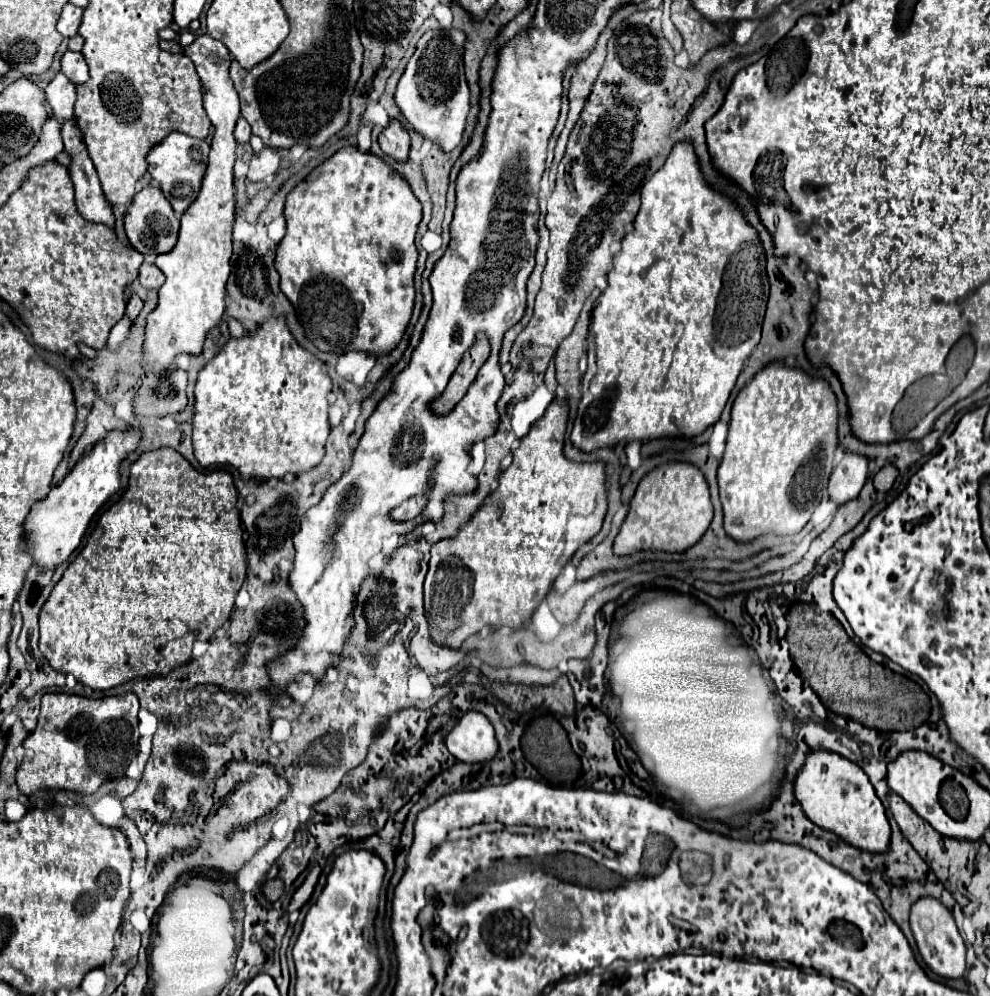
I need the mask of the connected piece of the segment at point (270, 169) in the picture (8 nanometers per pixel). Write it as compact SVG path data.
M265 147L261 153L253 155L247 179L249 181L269 181L279 169L279 151Z

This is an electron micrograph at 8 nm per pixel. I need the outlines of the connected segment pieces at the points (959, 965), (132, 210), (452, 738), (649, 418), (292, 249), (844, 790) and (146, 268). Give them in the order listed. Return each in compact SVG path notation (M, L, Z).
M931 897L917 901L911 907L911 931L913 931L913 937L917 941L917 949L921 953L921 959L935 975L945 977L945 979L965 977L965 973L967 973L965 943L957 931L957 925L955 925L951 911L945 905L939 905L939 901L931 901Z
M147 185L139 193L133 195L133 201L125 213L125 233L127 233L129 243L147 257L167 253L175 247L177 233L179 233L179 219L175 217L171 203L165 199L159 187Z
M465 713L455 729L447 735L447 749L463 763L483 763L497 755L499 743L495 729L483 713Z
M681 141L671 151L665 165L643 185L641 193L641 211L633 223L633 233L627 233L623 239L621 253L613 259L613 267L609 271L609 285L597 299L593 313L591 313L591 325L587 335L587 357L589 365L581 381L581 403L577 409L577 417L571 431L571 445L579 451L597 451L603 447L615 447L619 443L631 443L631 441L651 441L661 437L681 437L691 439L701 435L709 425L717 423L723 407L735 387L735 381L743 369L745 359L751 355L751 351L757 347L761 337L761 323L765 315L765 305L769 297L769 281L765 273L765 253L759 243L759 237L753 227L747 225L741 211L735 207L733 201L723 197L721 193L713 191L707 183L703 183L703 175L699 173L699 165L693 153L691 143Z
M343 147L287 195L285 219L287 233L277 247L275 269L281 275L281 291L295 307L305 337L319 351L337 355L345 351L363 351L375 357L391 353L403 339L415 305L415 233L421 221L421 203L407 181L373 153Z
M815 751L807 755L803 769L795 779L795 797L805 815L825 831L839 835L845 843L867 853L887 853L891 827L885 817L885 807L875 795L873 785L859 765L831 751Z
M143 263L139 271L139 281L145 289L159 289L165 283L165 275L151 263Z

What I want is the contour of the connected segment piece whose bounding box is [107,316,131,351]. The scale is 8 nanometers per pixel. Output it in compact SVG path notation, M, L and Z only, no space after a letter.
M123 317L110 331L107 347L116 351L121 343L127 338L129 329L131 326L131 321L128 317Z

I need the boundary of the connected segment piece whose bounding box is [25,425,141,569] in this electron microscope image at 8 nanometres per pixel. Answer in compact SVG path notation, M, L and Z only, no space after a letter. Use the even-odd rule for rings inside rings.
M129 427L125 431L109 431L99 443L85 453L67 477L57 483L43 501L37 501L25 521L27 525L27 549L33 557L33 563L39 563L41 569L53 569L59 563L67 561L69 555L79 547L89 521L101 509L101 505L119 491L119 465L121 461L139 447L141 427Z

